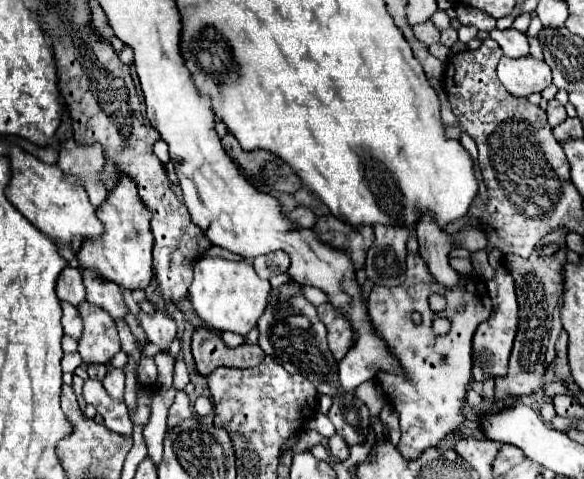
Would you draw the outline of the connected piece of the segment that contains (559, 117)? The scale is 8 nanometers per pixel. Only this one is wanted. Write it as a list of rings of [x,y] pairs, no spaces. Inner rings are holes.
[[[550,100],[546,112],[548,112],[548,122],[550,122],[550,126],[558,126],[558,124],[562,124],[562,122],[568,118],[564,106],[562,106],[558,100]]]

